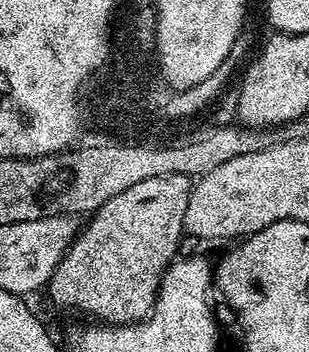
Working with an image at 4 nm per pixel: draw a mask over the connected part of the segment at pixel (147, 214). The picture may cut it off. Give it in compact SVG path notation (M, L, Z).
M186 174L154 176L150 180L141 180L139 184L133 184L130 188L126 188L126 192L118 192L118 196L110 196L110 200L106 200L106 204L102 204L102 208L98 208L91 217L85 221L89 221L85 226L83 223L82 229L77 233L76 239L72 241L70 248L64 253L62 260L54 268L52 278L48 281L46 287L46 295L48 294L49 300L60 310L77 310L80 314L89 314L89 316L92 317L89 319L95 320L100 324L126 326L130 322L140 322L144 318L149 317L152 313L152 306L155 304L156 297L160 291L160 285L164 279L164 274L181 253L180 237L185 237L186 234L184 228L186 204L190 204L193 185L193 179Z

